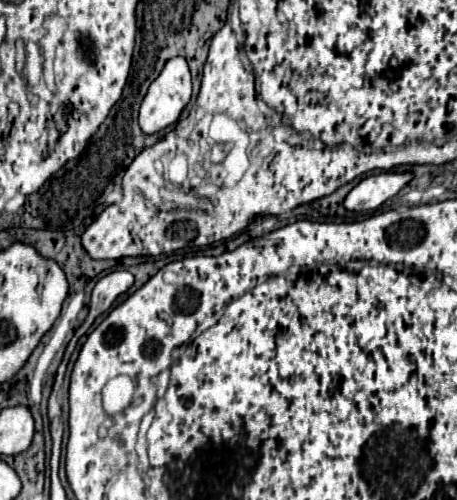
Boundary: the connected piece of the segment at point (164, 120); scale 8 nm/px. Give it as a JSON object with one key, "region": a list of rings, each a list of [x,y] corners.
{"region":[[[174,57],[166,63],[166,67],[162,69],[162,73],[158,75],[156,81],[152,81],[142,107],[140,107],[140,117],[138,117],[138,125],[146,135],[158,133],[166,127],[170,127],[172,123],[176,123],[184,111],[184,107],[188,105],[192,97],[192,83],[190,83],[190,71],[188,71],[188,63],[184,57]]]}

